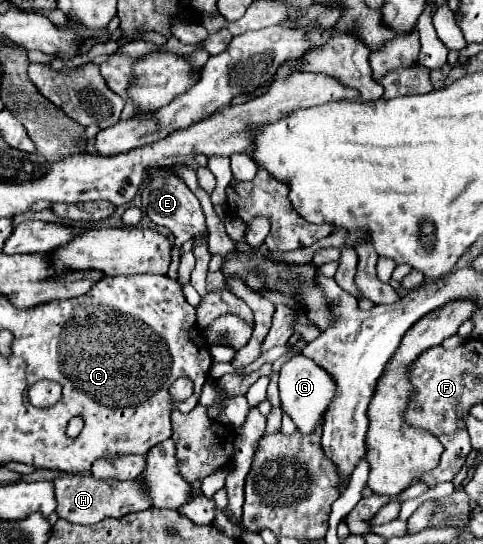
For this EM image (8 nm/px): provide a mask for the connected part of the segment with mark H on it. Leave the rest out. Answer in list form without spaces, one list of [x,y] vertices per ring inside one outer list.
[[[70,474],[56,478],[54,488],[58,500],[58,516],[76,524],[96,524],[104,518],[122,518],[130,512],[146,510],[152,506],[152,500],[148,500],[148,494],[144,494],[144,484],[140,484],[140,478],[100,480],[92,474]]]

